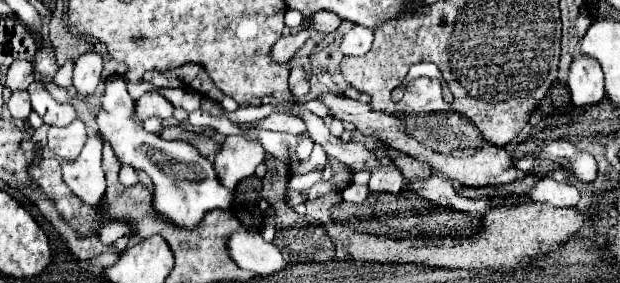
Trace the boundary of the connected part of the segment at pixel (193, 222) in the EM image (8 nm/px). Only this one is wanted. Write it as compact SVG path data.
M110 76L102 92L102 104L98 112L98 132L106 142L112 144L120 164L128 164L136 170L144 170L154 182L154 208L172 218L186 230L198 228L204 216L212 210L230 210L234 192L218 182L212 162L202 156L190 142L162 140L142 128L136 118L136 102L126 92L122 76Z

